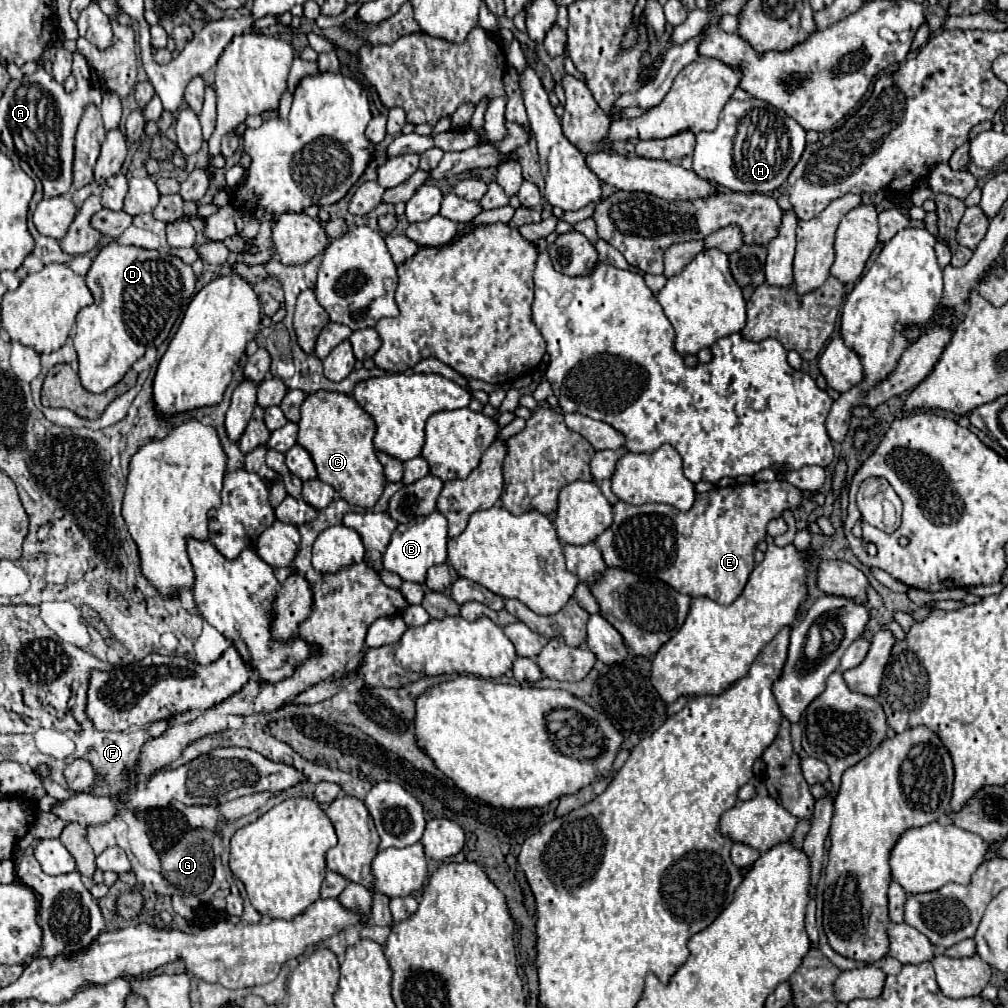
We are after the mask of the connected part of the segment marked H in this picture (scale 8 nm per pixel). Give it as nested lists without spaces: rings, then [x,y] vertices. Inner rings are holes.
[[[731,98],[719,116],[719,126],[711,132],[703,130],[697,134],[693,172],[727,190],[771,194],[789,178],[791,170],[795,168],[795,164],[803,154],[803,148],[805,148],[805,130],[783,110],[777,110],[775,106],[757,98],[747,98],[747,100]],[[747,114],[763,114],[761,146],[757,150],[753,146],[745,146],[741,148],[741,154],[737,154],[735,138],[737,138],[737,130],[741,128],[739,122]]]

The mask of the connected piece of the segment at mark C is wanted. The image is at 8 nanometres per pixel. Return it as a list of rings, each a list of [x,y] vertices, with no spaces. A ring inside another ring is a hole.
[[[319,390],[319,394],[309,394],[301,406],[297,442],[313,458],[319,480],[331,484],[343,500],[361,508],[373,508],[385,488],[385,474],[375,456],[373,436],[375,424],[371,416],[347,394]]]

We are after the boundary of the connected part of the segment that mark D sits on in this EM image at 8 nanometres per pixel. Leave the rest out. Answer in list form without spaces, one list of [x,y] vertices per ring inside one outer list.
[[[111,242],[111,246],[105,246],[95,256],[85,278],[95,302],[77,314],[77,332],[73,344],[79,356],[79,378],[83,388],[99,394],[121,382],[133,362],[139,360],[147,348],[157,348],[165,342],[177,318],[185,314],[187,302],[191,302],[191,296],[195,292],[197,278],[191,266],[183,264],[177,256],[135,246],[121,246],[117,242]]]

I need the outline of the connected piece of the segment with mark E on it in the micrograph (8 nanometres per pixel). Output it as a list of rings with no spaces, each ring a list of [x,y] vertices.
[[[777,478],[773,482],[751,482],[741,486],[713,488],[709,492],[697,494],[695,504],[689,512],[679,512],[669,504],[641,504],[631,506],[627,502],[617,502],[613,506],[613,526],[609,526],[597,540],[603,560],[607,566],[619,566],[623,570],[631,570],[639,576],[653,576],[681,594],[691,598],[705,596],[717,604],[731,604],[743,592],[753,568],[755,568],[755,550],[757,544],[767,536],[767,524],[773,518],[781,518],[785,510],[801,508],[803,492],[791,486],[787,480]]]

